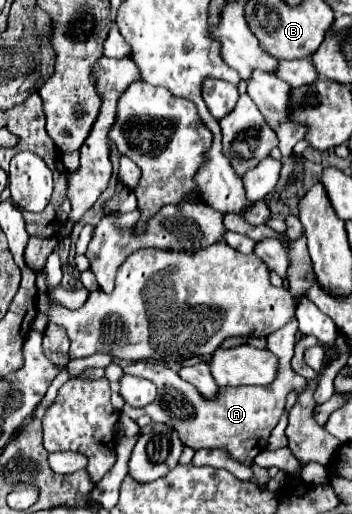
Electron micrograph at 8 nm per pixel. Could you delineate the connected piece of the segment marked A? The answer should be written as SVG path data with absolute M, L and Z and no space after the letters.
M292 318L288 324L284 324L282 328L278 328L266 338L268 350L272 350L280 358L280 374L276 376L276 382L272 382L272 386L240 386L236 390L220 390L220 398L216 398L216 402L206 402L204 398L200 398L200 392L192 384L184 382L178 376L178 372L174 372L172 368L160 362L148 362L148 360L132 362L124 368L124 374L132 374L156 382L158 396L156 402L152 402L152 406L146 408L124 406L124 414L130 416L132 420L138 420L142 414L148 414L154 422L166 422L172 428L176 428L180 438L184 438L186 446L194 450L208 448L208 446L224 446L232 454L232 458L236 458L238 462L248 462L250 466L256 454L266 450L268 436L284 412L286 396L290 392L300 394L308 386L308 382L302 376L294 374L294 370L290 368L296 330L298 330L298 322L296 318Z

